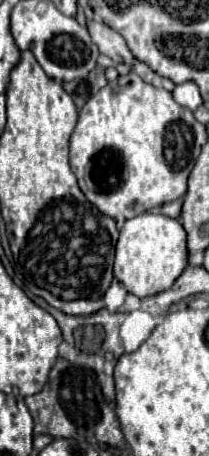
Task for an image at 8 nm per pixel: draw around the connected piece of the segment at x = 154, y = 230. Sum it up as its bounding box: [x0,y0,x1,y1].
[115,213,187,297]

